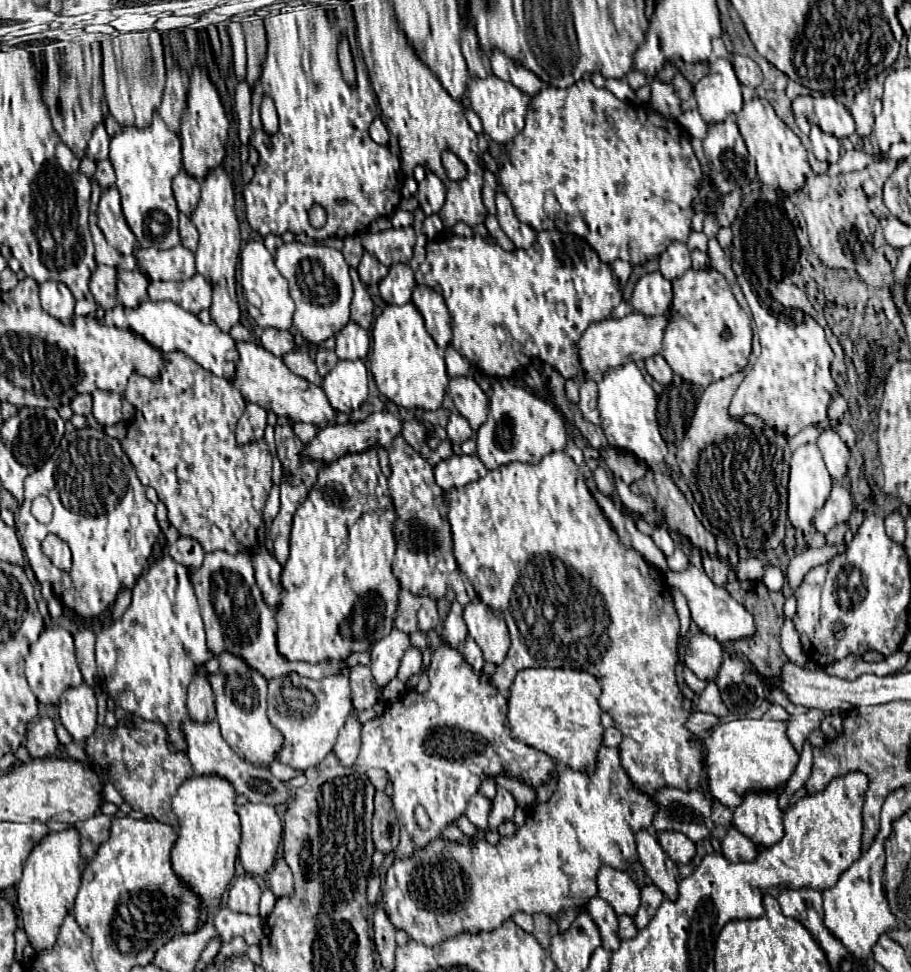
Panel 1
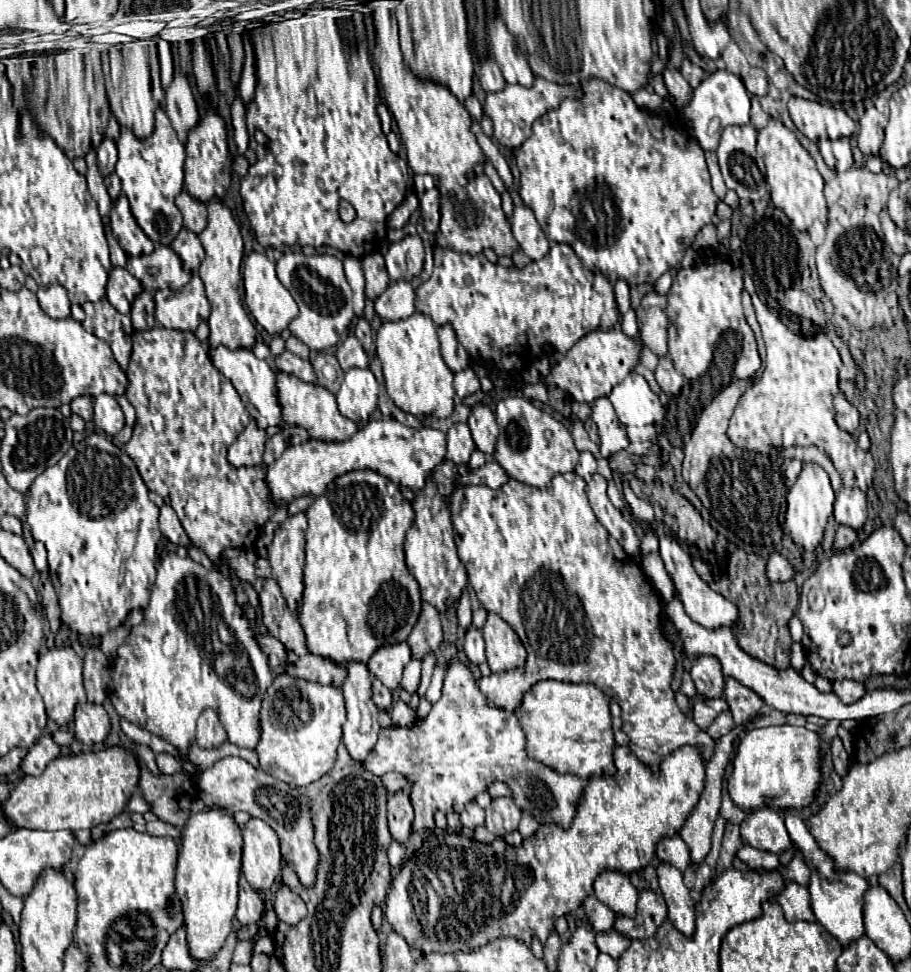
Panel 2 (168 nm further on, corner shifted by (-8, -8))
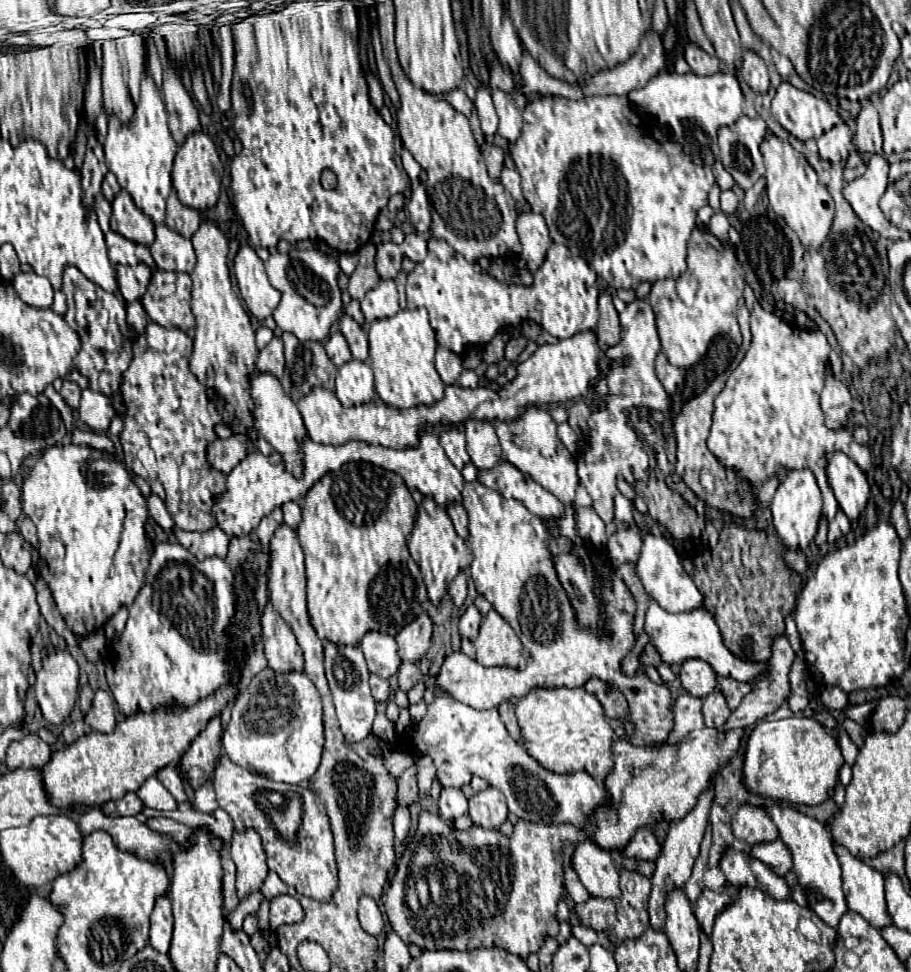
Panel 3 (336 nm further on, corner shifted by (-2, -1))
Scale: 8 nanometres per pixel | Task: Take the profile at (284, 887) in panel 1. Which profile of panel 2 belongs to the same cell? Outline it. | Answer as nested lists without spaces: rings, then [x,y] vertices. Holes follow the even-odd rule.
[[[283,885],[277,891],[275,913],[277,913],[279,921],[293,925],[293,923],[299,923],[307,915],[307,907],[305,907],[305,901],[297,893],[293,893],[287,885]]]

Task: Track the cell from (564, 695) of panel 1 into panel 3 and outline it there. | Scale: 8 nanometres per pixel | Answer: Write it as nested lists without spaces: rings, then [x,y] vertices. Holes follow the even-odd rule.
[[[535,688],[517,702],[515,714],[525,740],[525,750],[543,768],[555,774],[585,770],[599,782],[603,782],[613,768],[611,744],[615,732],[611,730],[599,700],[585,692],[585,688]]]

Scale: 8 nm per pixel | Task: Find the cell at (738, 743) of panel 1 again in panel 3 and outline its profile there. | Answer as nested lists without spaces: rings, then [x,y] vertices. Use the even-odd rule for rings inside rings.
[[[791,716],[783,720],[759,720],[747,740],[745,750],[745,782],[755,794],[791,804],[817,806],[825,802],[839,780],[839,768],[845,764],[835,736],[815,718]]]

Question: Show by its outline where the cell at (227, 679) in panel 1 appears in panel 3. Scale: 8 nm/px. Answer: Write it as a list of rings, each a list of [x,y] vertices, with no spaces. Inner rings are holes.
[[[157,544],[145,574],[145,584],[129,608],[127,626],[121,638],[113,644],[113,680],[109,688],[119,710],[129,716],[137,710],[149,712],[169,704],[185,708],[207,698],[219,686],[237,682],[237,670],[227,662],[229,652],[225,628],[231,612],[235,612],[233,572],[223,558],[211,556],[197,560],[181,544]]]

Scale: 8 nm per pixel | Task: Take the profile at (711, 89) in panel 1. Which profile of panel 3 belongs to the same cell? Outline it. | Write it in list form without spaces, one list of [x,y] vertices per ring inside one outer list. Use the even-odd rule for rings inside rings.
[[[661,72],[643,88],[631,90],[627,98],[639,112],[657,116],[657,122],[671,130],[673,142],[677,142],[697,166],[713,166],[717,162],[717,130],[735,124],[743,116],[743,92],[733,72],[717,72],[711,76]]]

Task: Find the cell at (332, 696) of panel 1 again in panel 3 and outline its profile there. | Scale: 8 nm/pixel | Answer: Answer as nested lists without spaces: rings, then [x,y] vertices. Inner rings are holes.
[[[263,668],[237,696],[231,710],[231,720],[227,724],[227,732],[223,732],[223,748],[227,748],[227,756],[231,762],[247,768],[249,772],[267,776],[273,782],[299,784],[303,780],[309,780],[319,768],[323,752],[323,710],[315,684],[307,680],[303,672],[281,674],[271,668]]]

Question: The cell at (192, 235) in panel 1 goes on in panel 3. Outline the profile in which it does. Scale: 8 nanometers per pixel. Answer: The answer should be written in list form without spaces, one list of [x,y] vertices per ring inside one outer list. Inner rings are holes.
[[[157,224],[155,234],[155,242],[149,246],[155,266],[161,270],[191,274],[195,268],[195,252],[191,240],[171,232],[165,224]]]

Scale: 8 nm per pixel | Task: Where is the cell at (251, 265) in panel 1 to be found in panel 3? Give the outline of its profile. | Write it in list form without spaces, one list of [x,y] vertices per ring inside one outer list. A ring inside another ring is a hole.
[[[243,246],[237,252],[233,272],[237,278],[239,294],[245,300],[249,312],[259,320],[265,320],[267,316],[271,316],[281,296],[279,296],[279,290],[271,286],[265,274],[265,266],[251,246]]]

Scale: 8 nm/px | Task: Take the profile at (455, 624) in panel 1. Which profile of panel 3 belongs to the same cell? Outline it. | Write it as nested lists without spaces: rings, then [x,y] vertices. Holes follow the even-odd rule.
[[[461,570],[461,572],[453,578],[453,582],[449,584],[449,594],[451,594],[455,606],[463,606],[465,596],[467,596],[467,576],[465,576],[463,570]]]

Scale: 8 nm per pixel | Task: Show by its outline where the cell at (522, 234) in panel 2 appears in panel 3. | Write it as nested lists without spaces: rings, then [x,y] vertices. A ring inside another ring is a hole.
[[[535,212],[519,214],[517,234],[519,234],[519,240],[523,244],[521,258],[525,260],[525,270],[529,270],[533,274],[543,264],[545,254],[551,246],[549,230],[547,230],[543,216],[539,216]]]

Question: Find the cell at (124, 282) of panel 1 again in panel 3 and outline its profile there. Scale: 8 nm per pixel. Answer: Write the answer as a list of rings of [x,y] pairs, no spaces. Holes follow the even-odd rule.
[[[131,302],[131,304],[127,304],[127,324],[131,326],[133,332],[137,332],[137,334],[133,334],[135,338],[137,338],[139,334],[145,332],[145,326],[147,326],[147,314],[143,312],[141,302]]]

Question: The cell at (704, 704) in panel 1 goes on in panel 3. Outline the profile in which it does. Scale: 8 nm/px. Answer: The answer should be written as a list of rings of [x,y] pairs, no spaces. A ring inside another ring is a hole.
[[[683,694],[675,700],[673,704],[673,730],[669,732],[667,744],[677,746],[679,742],[683,742],[683,738],[697,728],[703,728],[703,714],[701,714],[701,700],[691,696],[691,694]]]

